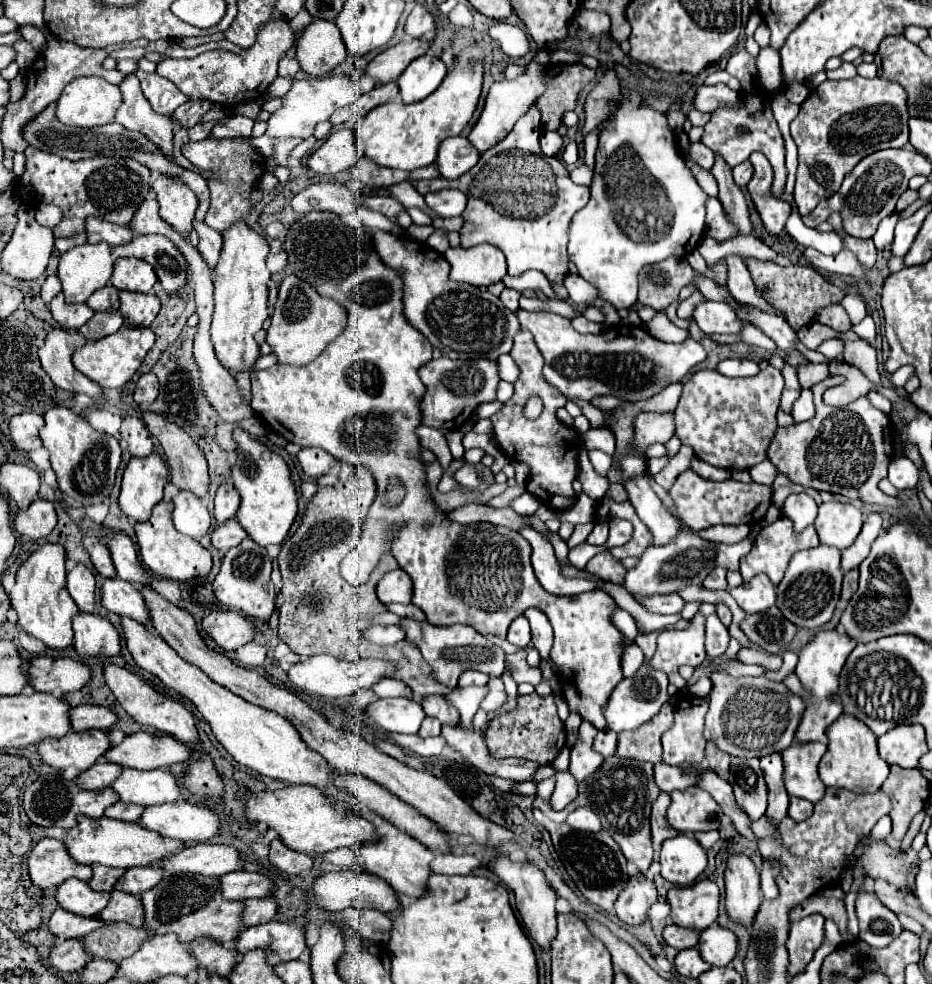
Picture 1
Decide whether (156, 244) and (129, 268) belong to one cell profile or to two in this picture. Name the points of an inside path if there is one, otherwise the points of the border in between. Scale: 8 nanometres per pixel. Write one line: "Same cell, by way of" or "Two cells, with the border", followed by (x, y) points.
Two cells, with the border (114, 259), (128, 257), (142, 259), (142, 261), (145, 261), (147, 264), (150, 264), (154, 268), (158, 281)

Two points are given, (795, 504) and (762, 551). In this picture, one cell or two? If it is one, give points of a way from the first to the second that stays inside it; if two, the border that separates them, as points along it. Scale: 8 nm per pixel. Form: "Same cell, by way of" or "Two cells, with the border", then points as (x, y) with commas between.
Two cells, with the border (783, 515), (792, 520), (794, 529), (797, 532), (802, 532), (806, 527), (814, 524)

